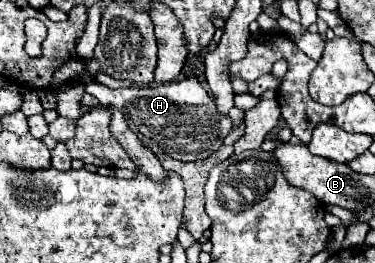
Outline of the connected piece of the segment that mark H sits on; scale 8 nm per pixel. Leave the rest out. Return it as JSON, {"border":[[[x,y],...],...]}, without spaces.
{"border":[[[196,77],[148,85],[148,87],[130,87],[130,89],[110,89],[98,81],[90,81],[84,87],[86,93],[94,95],[102,105],[112,105],[124,113],[128,129],[148,145],[154,155],[166,153],[180,161],[198,161],[206,159],[222,145],[224,137],[232,129],[232,119],[216,111],[214,99],[200,85]]]}

